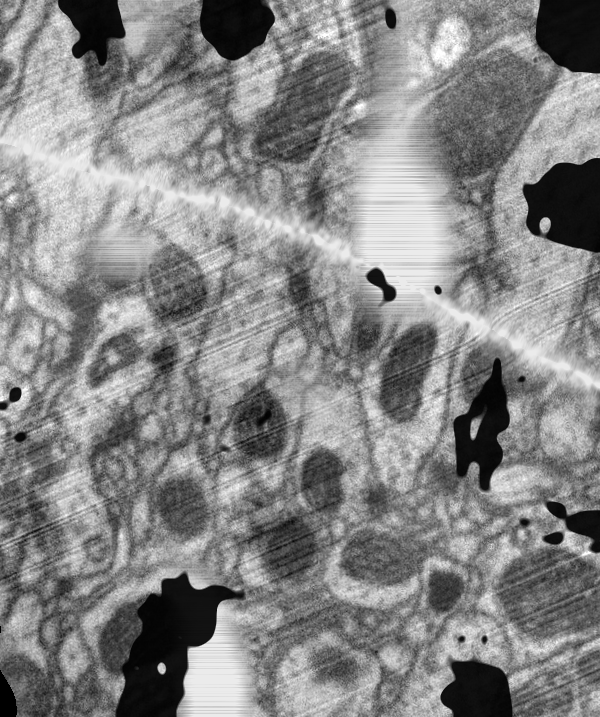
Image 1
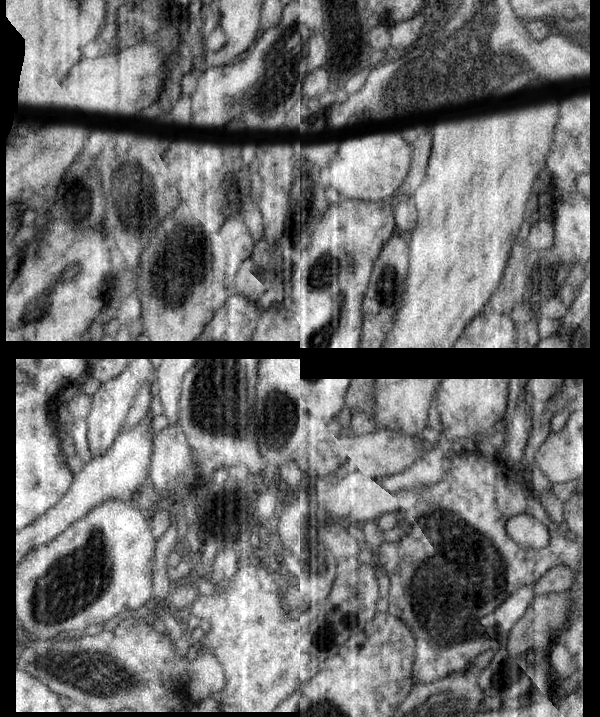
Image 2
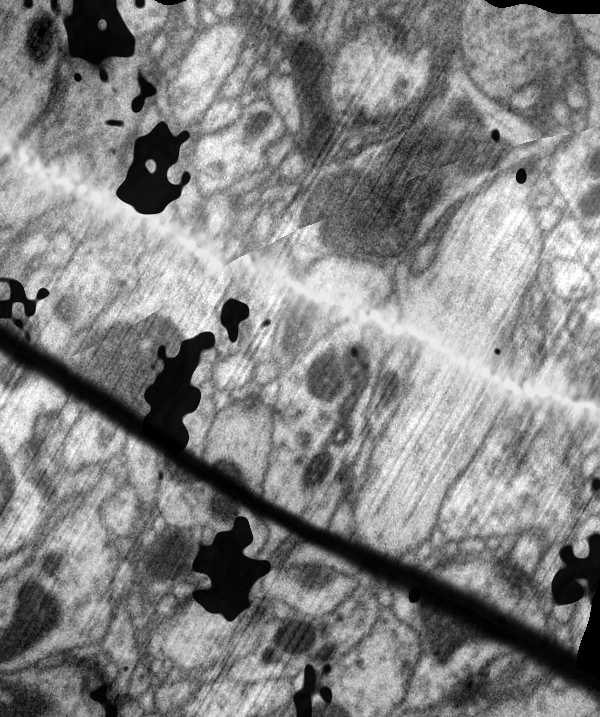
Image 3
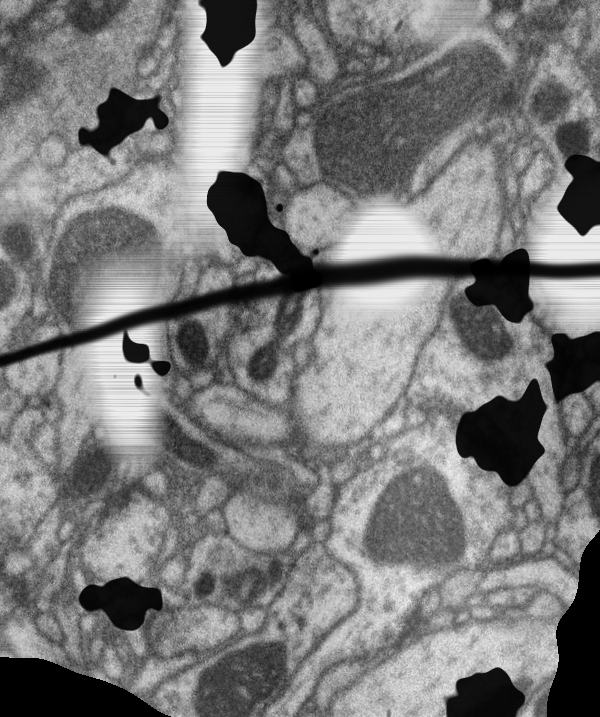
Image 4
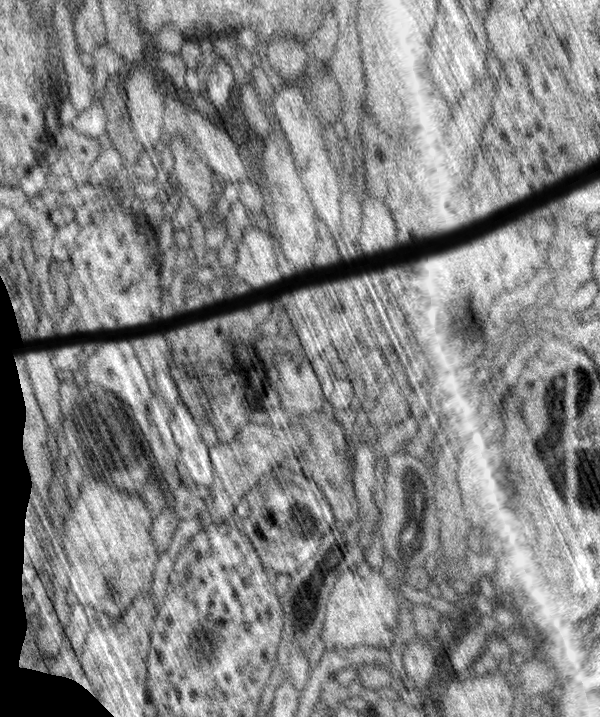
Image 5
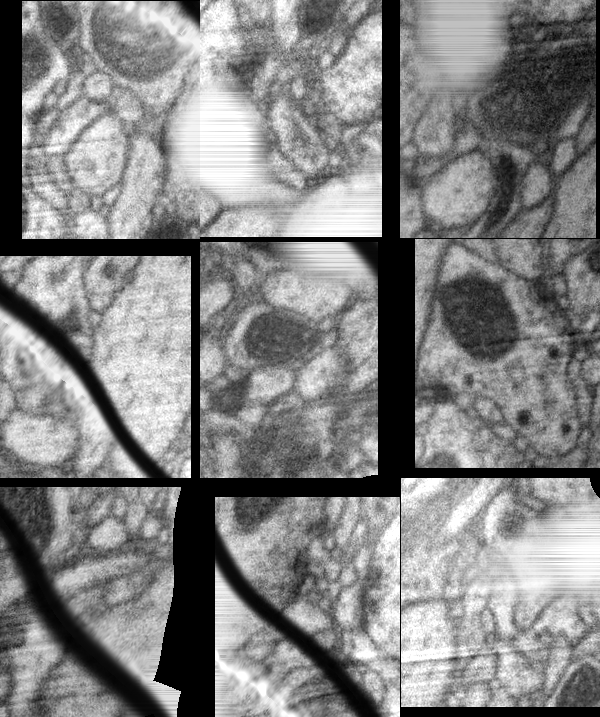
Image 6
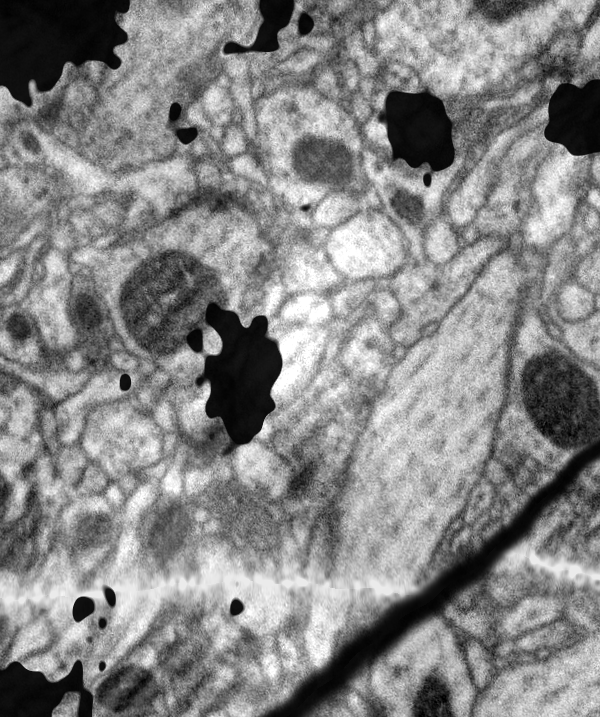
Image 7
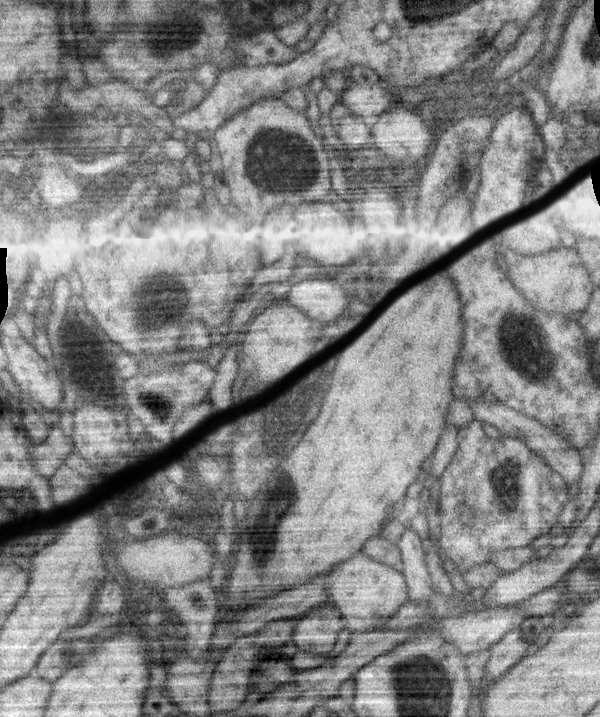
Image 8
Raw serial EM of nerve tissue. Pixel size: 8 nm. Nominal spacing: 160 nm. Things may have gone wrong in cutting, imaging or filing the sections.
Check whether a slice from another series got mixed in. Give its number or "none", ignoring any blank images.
5

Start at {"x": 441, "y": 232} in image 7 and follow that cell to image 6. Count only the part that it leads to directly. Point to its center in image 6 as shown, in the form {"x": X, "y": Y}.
{"x": 536, "y": 186}

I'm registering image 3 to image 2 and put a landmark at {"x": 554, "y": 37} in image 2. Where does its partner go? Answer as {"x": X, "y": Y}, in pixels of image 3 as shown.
{"x": 527, "y": 115}

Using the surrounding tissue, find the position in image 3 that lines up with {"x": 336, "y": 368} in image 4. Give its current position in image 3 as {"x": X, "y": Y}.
{"x": 372, "y": 493}

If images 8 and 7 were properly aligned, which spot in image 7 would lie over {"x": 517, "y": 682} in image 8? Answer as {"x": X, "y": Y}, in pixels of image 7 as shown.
{"x": 521, "y": 692}

